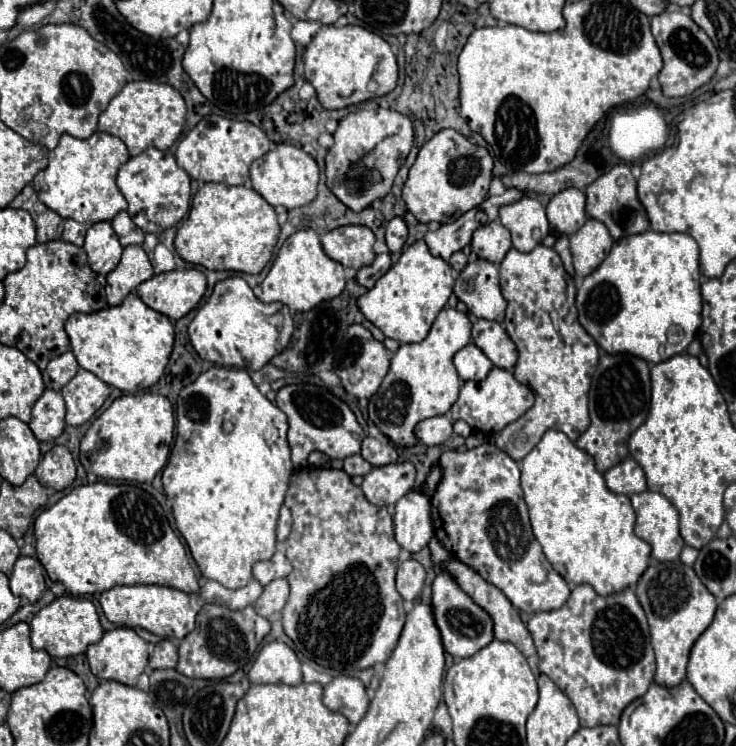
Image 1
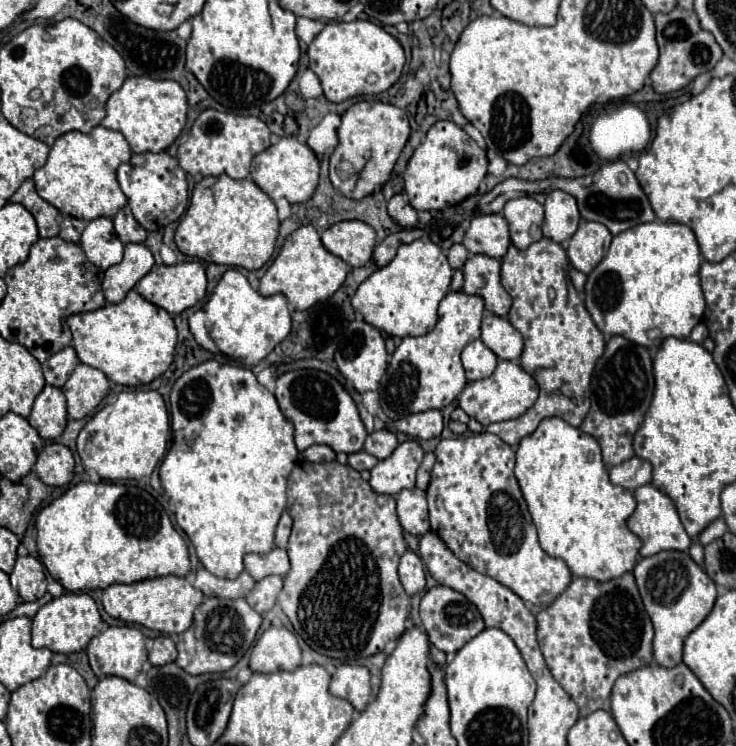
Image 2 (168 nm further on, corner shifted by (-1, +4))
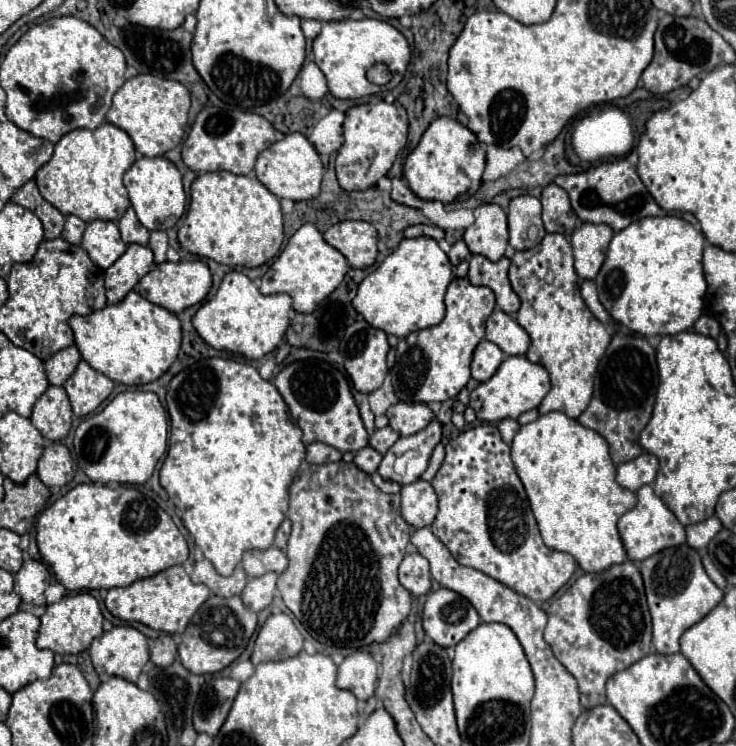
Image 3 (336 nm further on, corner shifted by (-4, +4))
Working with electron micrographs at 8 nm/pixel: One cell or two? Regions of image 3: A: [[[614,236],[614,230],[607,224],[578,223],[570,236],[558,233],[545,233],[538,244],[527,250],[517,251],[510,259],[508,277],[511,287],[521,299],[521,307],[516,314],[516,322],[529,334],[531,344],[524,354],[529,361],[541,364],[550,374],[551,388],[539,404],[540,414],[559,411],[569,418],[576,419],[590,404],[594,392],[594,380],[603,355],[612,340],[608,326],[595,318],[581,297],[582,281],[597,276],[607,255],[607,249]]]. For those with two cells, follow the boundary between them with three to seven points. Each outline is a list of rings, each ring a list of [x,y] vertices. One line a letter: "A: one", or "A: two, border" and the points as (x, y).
A: two, border (568, 237), (573, 254), (574, 270), (581, 281)

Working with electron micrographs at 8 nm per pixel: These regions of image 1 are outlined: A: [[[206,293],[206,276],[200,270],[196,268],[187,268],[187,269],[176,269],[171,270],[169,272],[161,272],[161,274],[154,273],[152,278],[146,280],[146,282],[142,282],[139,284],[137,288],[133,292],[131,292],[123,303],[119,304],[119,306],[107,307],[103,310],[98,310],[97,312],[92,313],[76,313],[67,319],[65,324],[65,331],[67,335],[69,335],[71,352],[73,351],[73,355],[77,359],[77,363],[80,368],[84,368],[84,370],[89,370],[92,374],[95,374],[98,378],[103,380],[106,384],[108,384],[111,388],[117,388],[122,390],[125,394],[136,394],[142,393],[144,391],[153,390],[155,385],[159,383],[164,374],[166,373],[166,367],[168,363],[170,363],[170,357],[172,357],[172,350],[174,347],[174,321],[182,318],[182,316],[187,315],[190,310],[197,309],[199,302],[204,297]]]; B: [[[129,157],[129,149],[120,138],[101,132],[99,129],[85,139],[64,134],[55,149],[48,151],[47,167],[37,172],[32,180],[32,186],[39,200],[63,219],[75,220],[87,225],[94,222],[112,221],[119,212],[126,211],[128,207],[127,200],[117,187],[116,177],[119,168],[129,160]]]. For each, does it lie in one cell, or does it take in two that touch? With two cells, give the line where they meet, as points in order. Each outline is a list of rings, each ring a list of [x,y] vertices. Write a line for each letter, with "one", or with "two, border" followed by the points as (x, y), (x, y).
A: two, border (134, 290), (145, 303), (156, 311), (164, 313), (172, 322)
B: one

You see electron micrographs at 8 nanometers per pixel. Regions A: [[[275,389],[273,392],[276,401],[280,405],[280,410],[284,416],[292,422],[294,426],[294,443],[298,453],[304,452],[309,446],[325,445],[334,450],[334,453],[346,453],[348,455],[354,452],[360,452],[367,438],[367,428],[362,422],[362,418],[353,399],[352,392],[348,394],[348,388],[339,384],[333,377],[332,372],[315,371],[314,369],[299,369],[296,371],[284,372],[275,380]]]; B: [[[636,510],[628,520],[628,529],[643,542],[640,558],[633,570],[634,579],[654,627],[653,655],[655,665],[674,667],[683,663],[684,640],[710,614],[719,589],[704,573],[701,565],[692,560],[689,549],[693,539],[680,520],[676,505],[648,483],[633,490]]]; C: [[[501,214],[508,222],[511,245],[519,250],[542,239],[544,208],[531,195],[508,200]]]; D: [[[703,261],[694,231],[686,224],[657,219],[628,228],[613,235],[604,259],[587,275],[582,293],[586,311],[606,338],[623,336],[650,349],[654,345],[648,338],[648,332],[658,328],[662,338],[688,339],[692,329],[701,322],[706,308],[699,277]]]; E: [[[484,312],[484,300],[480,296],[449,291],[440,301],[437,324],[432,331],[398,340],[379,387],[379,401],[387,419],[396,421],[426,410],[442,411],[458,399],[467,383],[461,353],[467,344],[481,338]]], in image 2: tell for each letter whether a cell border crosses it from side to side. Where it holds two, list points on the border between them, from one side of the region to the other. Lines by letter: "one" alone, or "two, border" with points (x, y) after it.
A: one
B: two, border (688, 551), (660, 550), (641, 557)
C: one
D: one
E: one

